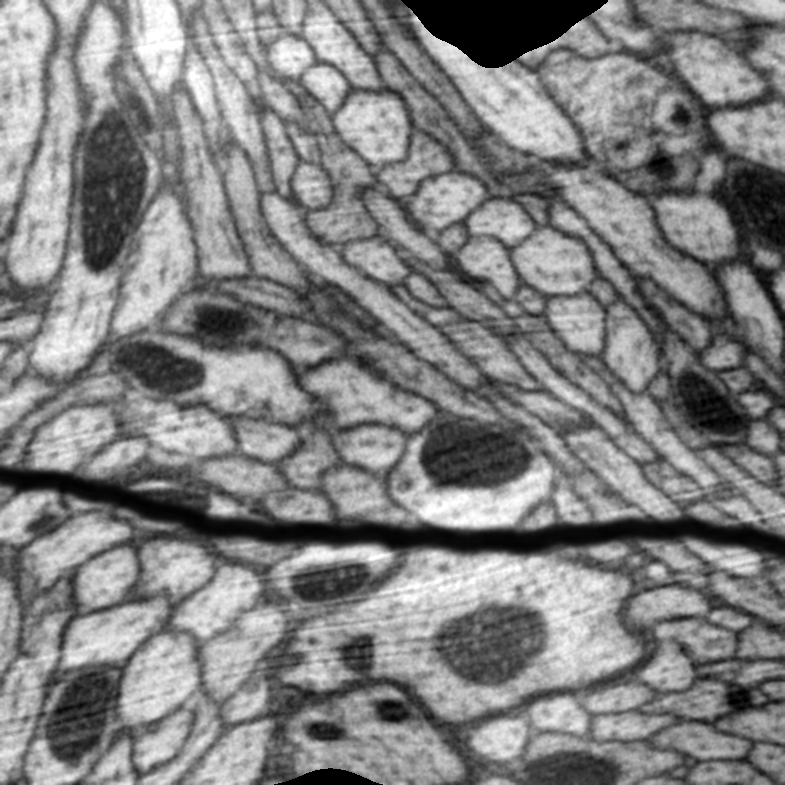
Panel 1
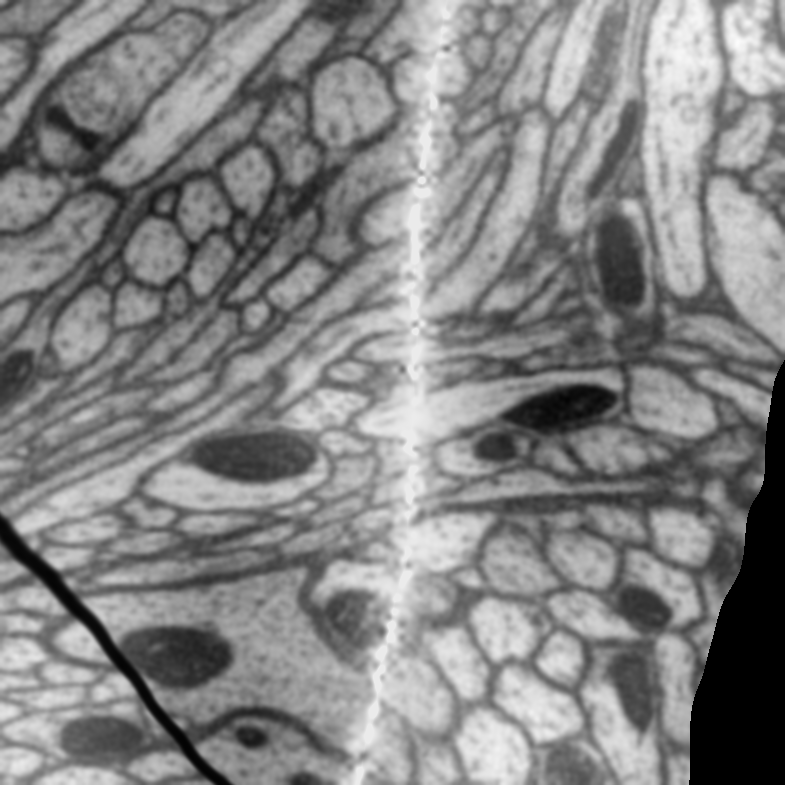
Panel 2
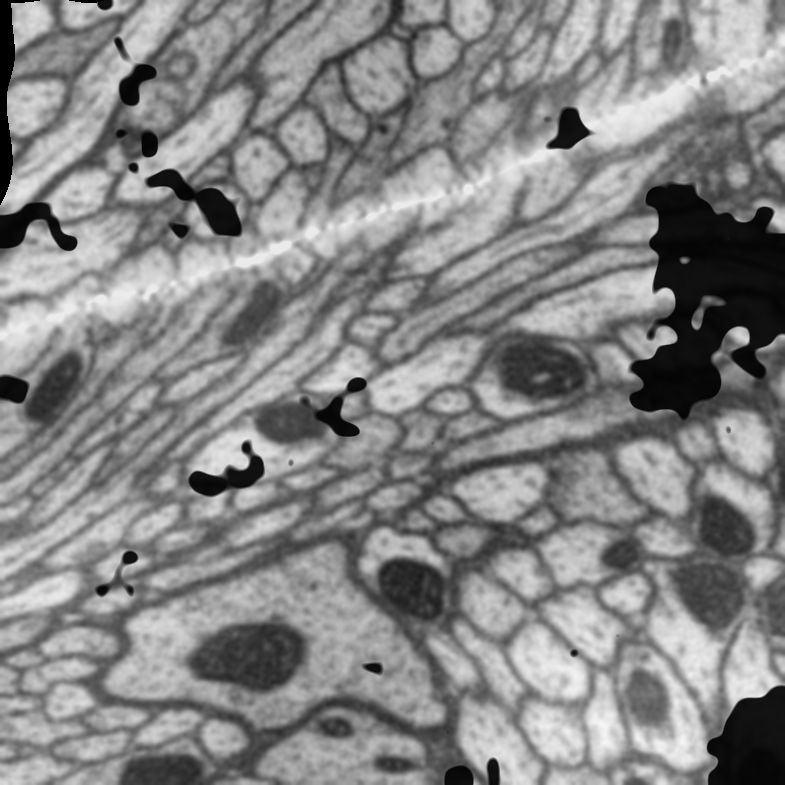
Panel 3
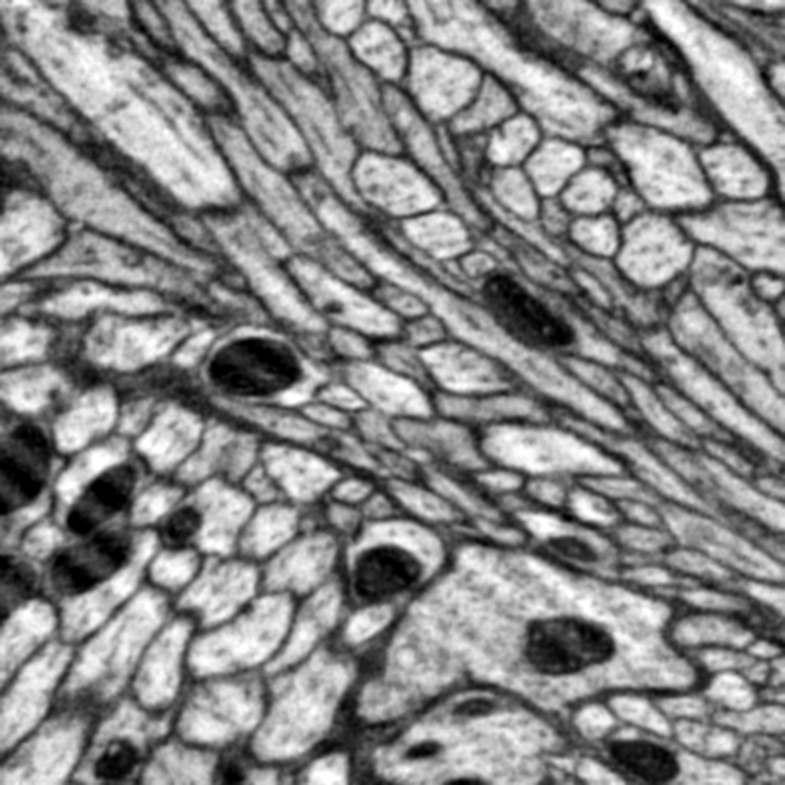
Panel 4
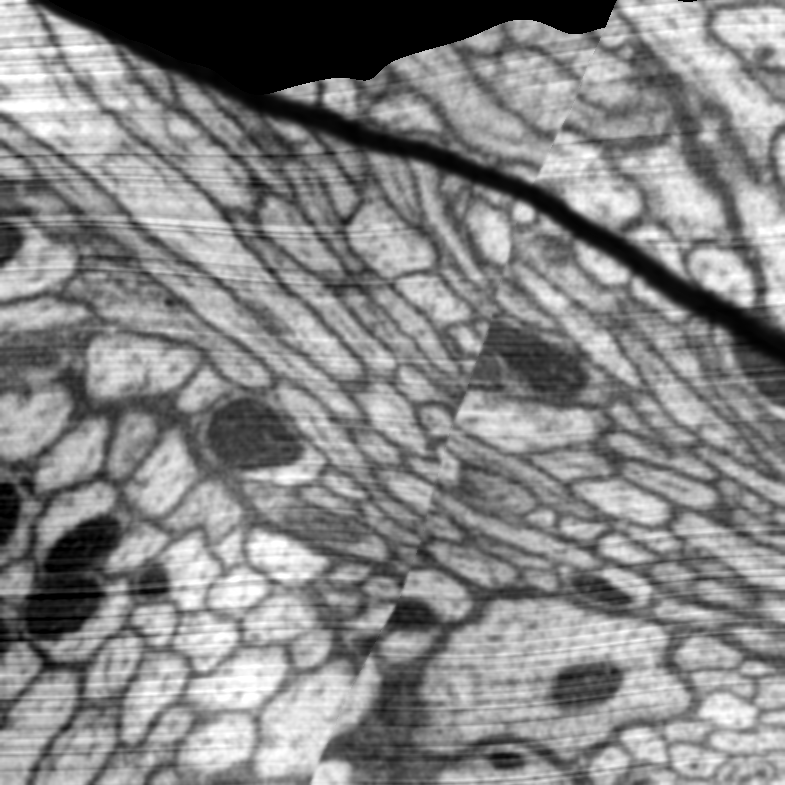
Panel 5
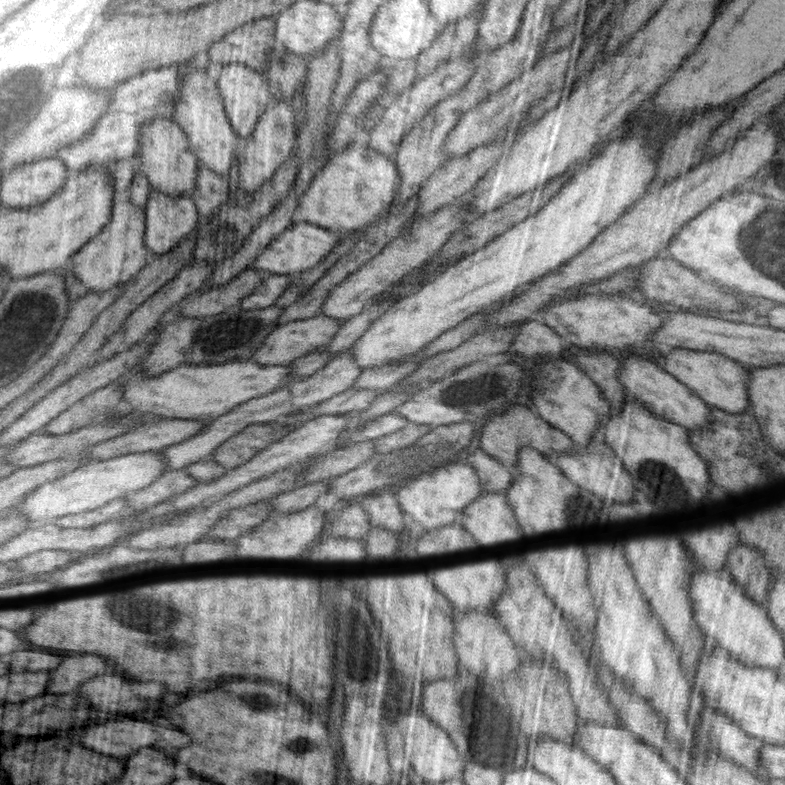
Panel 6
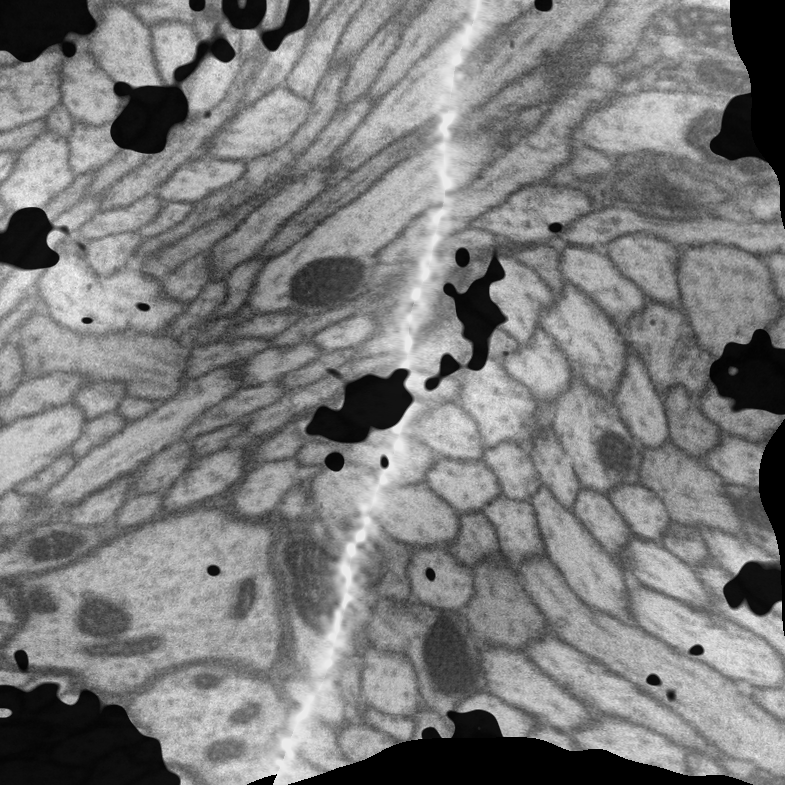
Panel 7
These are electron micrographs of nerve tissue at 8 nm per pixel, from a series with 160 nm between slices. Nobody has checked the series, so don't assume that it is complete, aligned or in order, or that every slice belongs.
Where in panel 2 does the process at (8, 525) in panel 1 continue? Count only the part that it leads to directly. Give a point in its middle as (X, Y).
(661, 596)

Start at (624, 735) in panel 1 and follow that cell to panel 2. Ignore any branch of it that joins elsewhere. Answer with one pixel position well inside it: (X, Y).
(53, 698)

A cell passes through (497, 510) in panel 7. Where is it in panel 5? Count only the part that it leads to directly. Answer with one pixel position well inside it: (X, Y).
(162, 677)

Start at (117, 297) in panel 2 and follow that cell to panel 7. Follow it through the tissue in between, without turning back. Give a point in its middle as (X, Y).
(90, 146)

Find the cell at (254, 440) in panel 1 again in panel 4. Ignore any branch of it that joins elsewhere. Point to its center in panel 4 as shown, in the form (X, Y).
(337, 394)

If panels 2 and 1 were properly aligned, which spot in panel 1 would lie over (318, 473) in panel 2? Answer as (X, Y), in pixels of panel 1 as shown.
(432, 484)

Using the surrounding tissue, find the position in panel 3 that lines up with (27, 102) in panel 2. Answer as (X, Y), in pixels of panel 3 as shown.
(95, 121)

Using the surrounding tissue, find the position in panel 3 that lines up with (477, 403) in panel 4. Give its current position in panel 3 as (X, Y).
(290, 402)

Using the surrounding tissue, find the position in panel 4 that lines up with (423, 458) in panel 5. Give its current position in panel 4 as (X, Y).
(433, 368)

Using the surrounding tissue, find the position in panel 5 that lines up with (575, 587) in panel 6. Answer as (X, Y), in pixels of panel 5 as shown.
(152, 678)

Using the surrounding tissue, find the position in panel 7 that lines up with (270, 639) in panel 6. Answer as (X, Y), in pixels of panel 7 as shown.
(241, 617)

